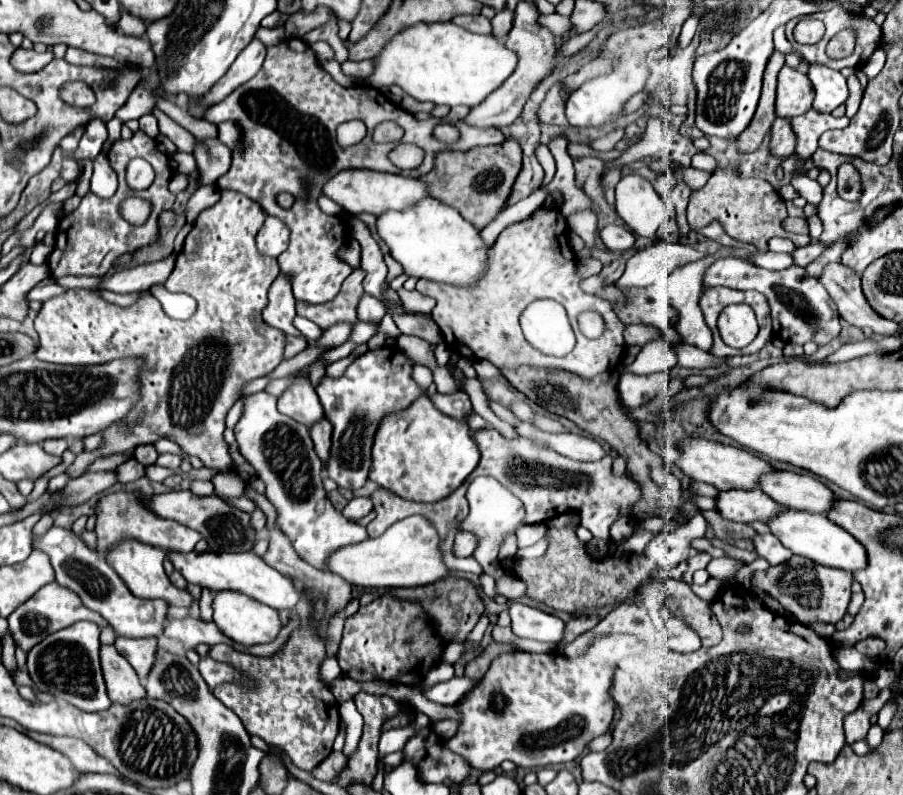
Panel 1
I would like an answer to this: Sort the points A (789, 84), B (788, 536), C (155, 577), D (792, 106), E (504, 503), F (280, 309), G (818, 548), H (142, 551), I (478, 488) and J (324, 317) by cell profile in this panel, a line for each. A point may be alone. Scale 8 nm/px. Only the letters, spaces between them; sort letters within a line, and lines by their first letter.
A D
B G
C H
E I
F
J

